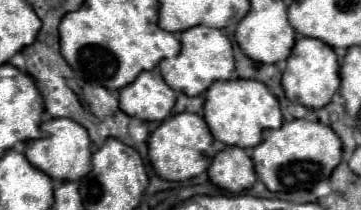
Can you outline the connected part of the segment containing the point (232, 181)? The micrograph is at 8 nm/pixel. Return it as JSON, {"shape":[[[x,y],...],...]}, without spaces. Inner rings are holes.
{"shape":[[[227,146],[225,150],[217,152],[207,174],[215,186],[233,194],[249,190],[257,180],[253,160],[245,154],[243,148],[237,146]]]}

